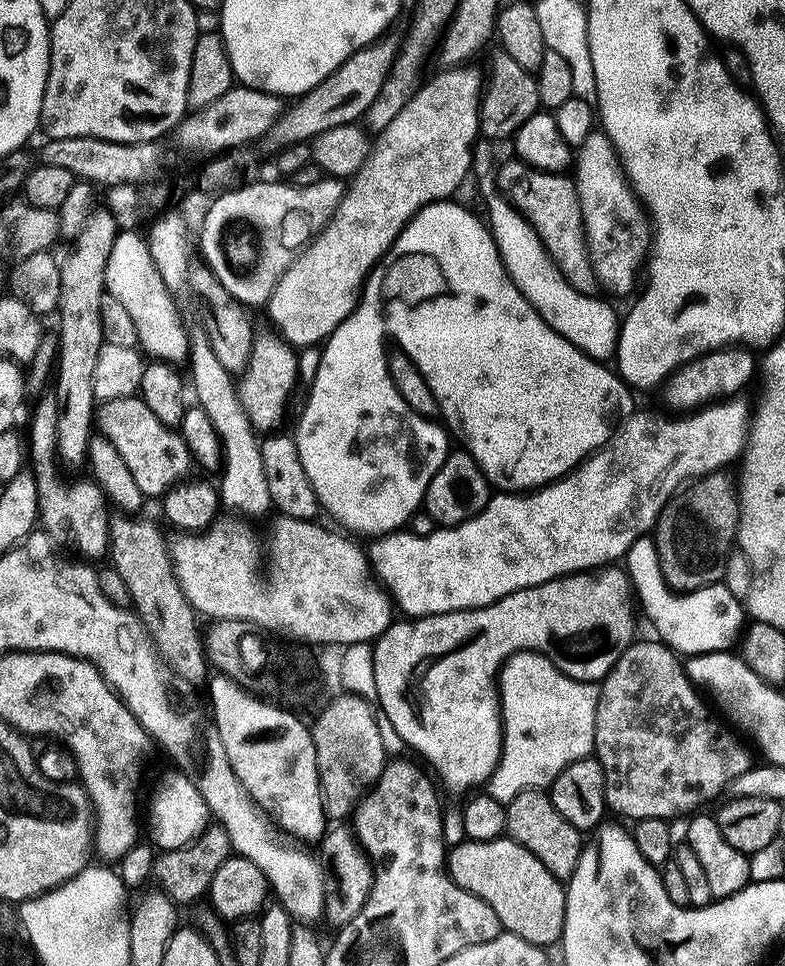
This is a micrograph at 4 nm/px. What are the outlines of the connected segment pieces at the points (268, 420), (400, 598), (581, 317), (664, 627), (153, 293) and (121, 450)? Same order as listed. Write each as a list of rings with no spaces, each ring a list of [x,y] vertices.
[[[279,335],[255,337],[253,355],[246,365],[248,373],[238,384],[239,399],[249,422],[260,434],[276,434],[281,431],[288,416],[288,403],[300,381],[300,356],[297,349],[287,344]]]
[[[733,398],[717,402],[691,414],[667,415],[655,416],[652,412],[633,411],[632,415],[627,417],[615,429],[612,439],[599,452],[589,456],[583,464],[569,472],[564,479],[557,480],[555,484],[550,484],[546,488],[527,494],[493,495],[491,502],[486,506],[486,510],[482,510],[482,514],[478,514],[470,522],[460,524],[456,528],[444,528],[429,536],[413,536],[411,532],[401,530],[395,534],[379,537],[373,543],[376,545],[370,548],[370,565],[377,581],[382,585],[383,591],[394,601],[395,607],[399,611],[401,608],[405,612],[405,617],[425,618],[427,616],[445,616],[451,612],[471,612],[473,608],[488,608],[510,594],[521,592],[524,588],[537,588],[550,583],[551,580],[560,580],[563,576],[588,574],[593,570],[615,565],[647,532],[649,535],[655,529],[656,523],[660,521],[660,515],[664,513],[664,508],[675,498],[677,492],[700,480],[703,476],[713,476],[716,472],[725,471],[729,467],[727,464],[734,463],[733,465],[735,465],[743,457],[744,449],[748,447],[748,437],[754,412],[750,404],[748,408],[744,398]]]
[[[497,194],[489,202],[488,210],[487,219],[490,221],[492,235],[496,238],[496,245],[500,247],[504,264],[530,306],[534,306],[536,313],[558,334],[562,334],[566,342],[582,350],[590,359],[611,361],[611,356],[613,359],[620,350],[621,313],[616,313],[601,298],[587,296],[570,286],[570,282],[556,265],[556,260],[548,253],[542,238],[532,229],[532,223],[516,209],[509,197]]]
[[[659,561],[652,562],[652,574],[648,575],[646,578],[646,612],[650,616],[654,616],[654,626],[656,628],[656,632],[659,636],[659,641],[665,645],[677,655],[680,655],[684,658],[691,658],[693,656],[705,656],[707,653],[720,653],[727,652],[733,646],[732,644],[736,641],[739,641],[741,634],[744,630],[744,621],[742,622],[742,618],[744,619],[744,612],[741,606],[741,603],[737,601],[726,588],[723,583],[715,584],[714,587],[706,587],[700,591],[690,592],[690,593],[675,593],[669,585],[665,582],[664,576],[661,574],[661,564]]]
[[[136,230],[123,231],[118,237],[109,264],[107,291],[120,300],[129,311],[130,318],[134,318],[134,326],[138,326],[139,347],[157,361],[180,366],[189,359],[189,329],[184,328],[173,293],[151,257],[149,241],[138,233]]]
[[[143,398],[101,403],[98,408],[98,432],[110,442],[114,442],[114,447],[118,454],[122,454],[126,466],[130,466],[130,474],[134,474],[134,482],[138,482],[145,498],[163,498],[191,477],[188,475],[192,468],[194,469],[194,459],[183,435],[162,426],[162,422],[154,418],[154,413],[150,406],[146,406]]]

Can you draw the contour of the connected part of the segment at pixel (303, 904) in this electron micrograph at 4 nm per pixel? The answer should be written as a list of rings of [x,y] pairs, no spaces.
[[[212,736],[208,742],[207,772],[212,776],[212,792],[203,791],[203,800],[207,804],[209,815],[213,821],[226,830],[231,840],[233,853],[247,859],[265,874],[270,885],[271,893],[277,903],[287,911],[291,919],[302,924],[319,922],[325,917],[328,889],[328,876],[322,862],[305,849],[286,843],[285,837],[267,813],[253,803],[227,757],[226,746],[218,736]]]

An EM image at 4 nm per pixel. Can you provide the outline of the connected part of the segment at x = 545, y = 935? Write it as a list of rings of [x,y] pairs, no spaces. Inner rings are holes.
[[[501,838],[494,842],[465,842],[455,845],[448,854],[448,872],[452,880],[462,890],[474,894],[474,898],[482,898],[498,914],[503,931],[513,932],[516,936],[526,936],[541,945],[548,946],[552,939],[557,939],[558,930],[564,927],[564,905],[566,903],[565,885],[530,850],[526,850],[511,838]]]

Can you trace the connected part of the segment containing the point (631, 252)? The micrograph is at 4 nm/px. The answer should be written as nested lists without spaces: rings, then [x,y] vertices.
[[[594,131],[579,149],[574,179],[580,192],[584,225],[590,233],[592,259],[596,261],[600,283],[620,296],[628,296],[640,280],[640,271],[643,268],[645,271],[649,263],[654,248],[654,224],[624,171],[623,160],[603,131]]]

